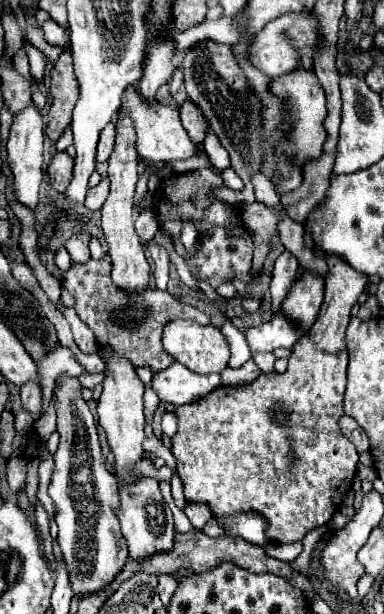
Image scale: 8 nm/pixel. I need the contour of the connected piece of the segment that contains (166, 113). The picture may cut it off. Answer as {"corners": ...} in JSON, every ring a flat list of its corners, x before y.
{"corners":[[129,87,129,91,125,93,125,103,123,103,119,115,129,115,135,123,139,157,153,159,153,161,175,161,175,159,191,159,191,157,199,155,199,145,193,143,189,139,187,131,181,127,177,107,161,105,157,101,153,101,151,105,145,105,141,95,133,87]]}

